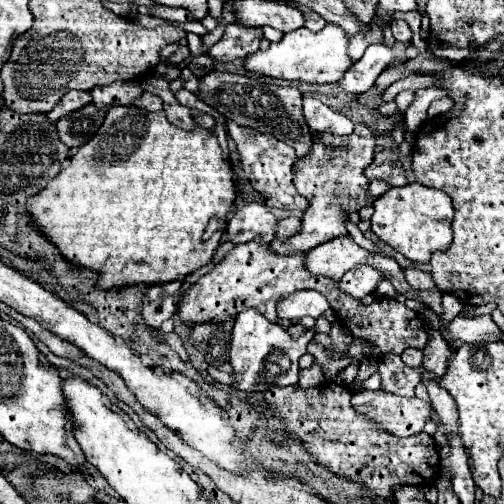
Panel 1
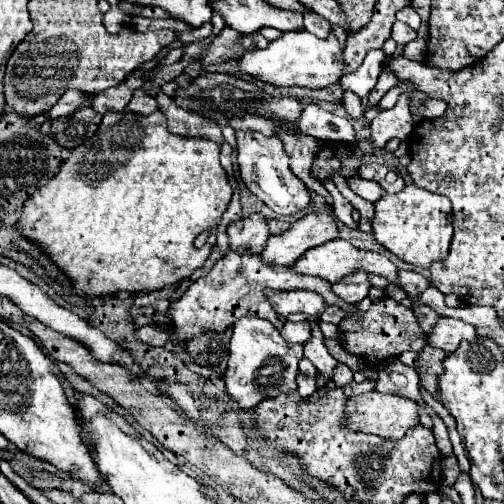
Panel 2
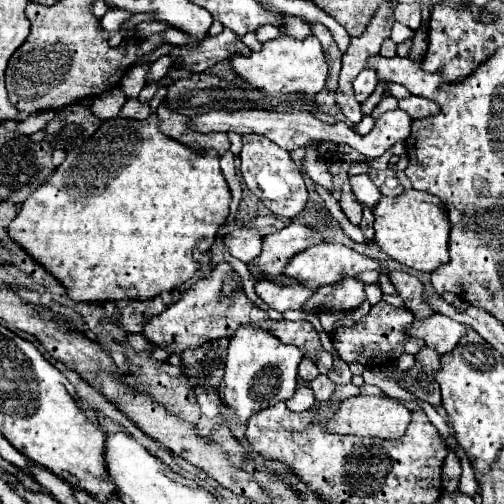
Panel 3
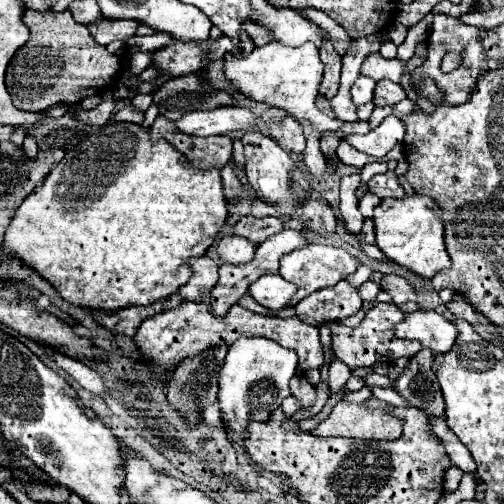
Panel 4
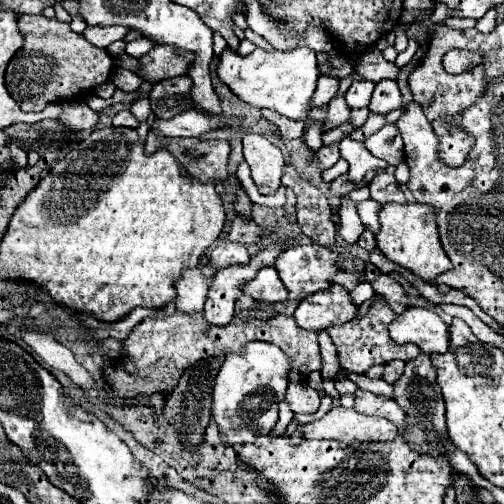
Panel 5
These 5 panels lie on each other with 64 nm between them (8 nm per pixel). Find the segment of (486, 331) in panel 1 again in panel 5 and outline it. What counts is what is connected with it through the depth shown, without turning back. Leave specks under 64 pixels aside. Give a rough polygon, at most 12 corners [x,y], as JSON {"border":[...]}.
{"border":[[408,308],[388,330],[426,354],[448,350],[448,326],[428,308]]}

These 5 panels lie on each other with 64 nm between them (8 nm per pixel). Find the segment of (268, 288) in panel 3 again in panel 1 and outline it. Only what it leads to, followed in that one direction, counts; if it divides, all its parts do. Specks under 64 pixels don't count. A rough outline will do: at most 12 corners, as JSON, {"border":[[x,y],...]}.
{"border":[[300,290],[276,304],[286,320],[318,318],[328,308],[324,294]]}

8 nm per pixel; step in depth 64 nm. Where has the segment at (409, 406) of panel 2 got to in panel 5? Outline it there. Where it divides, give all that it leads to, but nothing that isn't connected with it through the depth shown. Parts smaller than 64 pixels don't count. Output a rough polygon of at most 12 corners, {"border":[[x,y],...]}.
{"border":[[332,408],[302,426],[302,438],[388,442],[398,430],[386,418]]}

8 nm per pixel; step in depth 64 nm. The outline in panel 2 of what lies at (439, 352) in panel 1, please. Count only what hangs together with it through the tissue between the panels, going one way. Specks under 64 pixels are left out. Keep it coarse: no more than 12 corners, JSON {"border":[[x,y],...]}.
{"border":[[426,346],[414,368],[420,388],[438,392],[444,352]]}

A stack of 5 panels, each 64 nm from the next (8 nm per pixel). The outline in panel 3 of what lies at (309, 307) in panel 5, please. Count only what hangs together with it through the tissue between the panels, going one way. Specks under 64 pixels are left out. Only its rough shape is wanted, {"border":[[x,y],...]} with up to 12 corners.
{"border":[[344,278],[312,294],[320,312],[352,312],[364,284]]}

